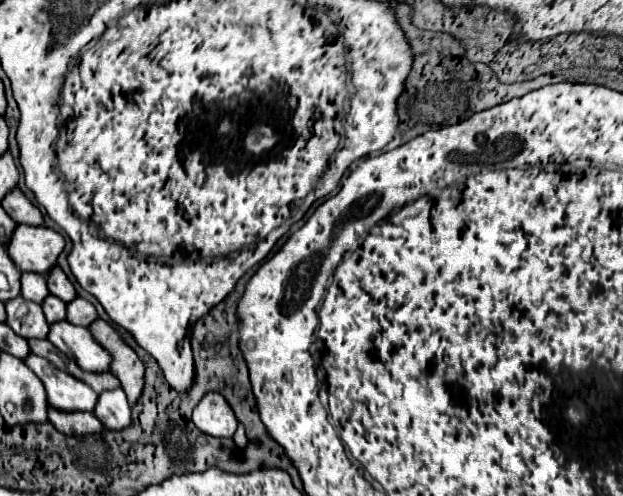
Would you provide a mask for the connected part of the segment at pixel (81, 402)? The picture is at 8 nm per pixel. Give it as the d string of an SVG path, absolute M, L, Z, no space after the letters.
M30 354L24 362L42 380L42 384L48 392L48 402L54 410L60 410L60 412L94 412L98 394L92 392L90 386L76 380L68 372L54 368L52 364L48 364L48 360L44 360L36 354Z

